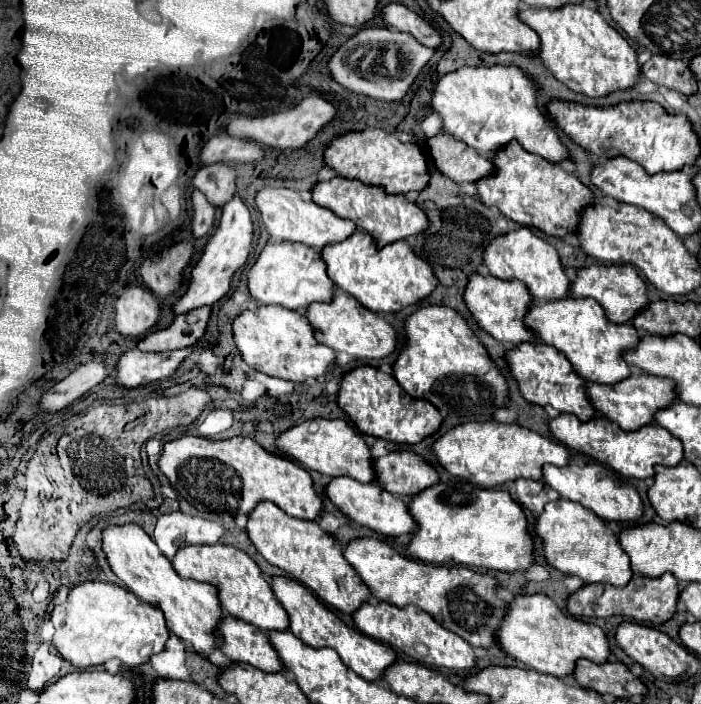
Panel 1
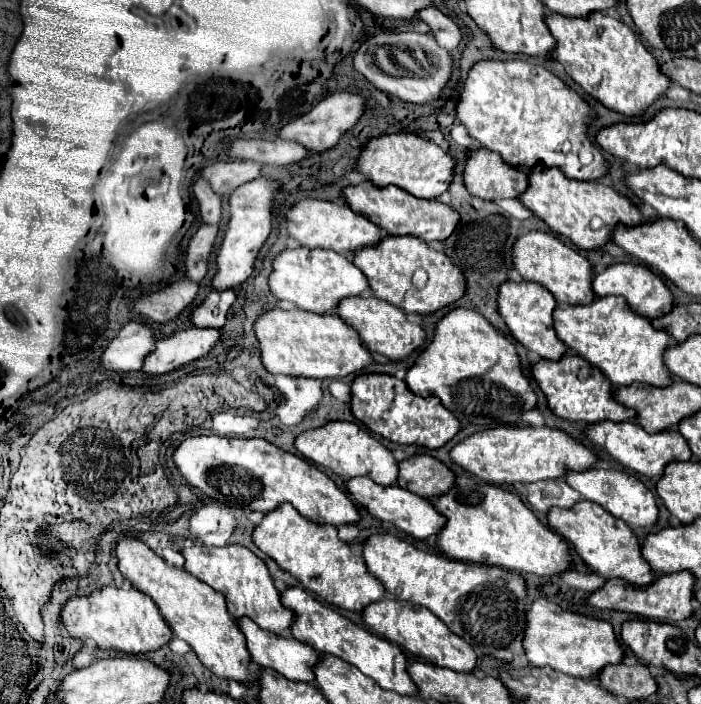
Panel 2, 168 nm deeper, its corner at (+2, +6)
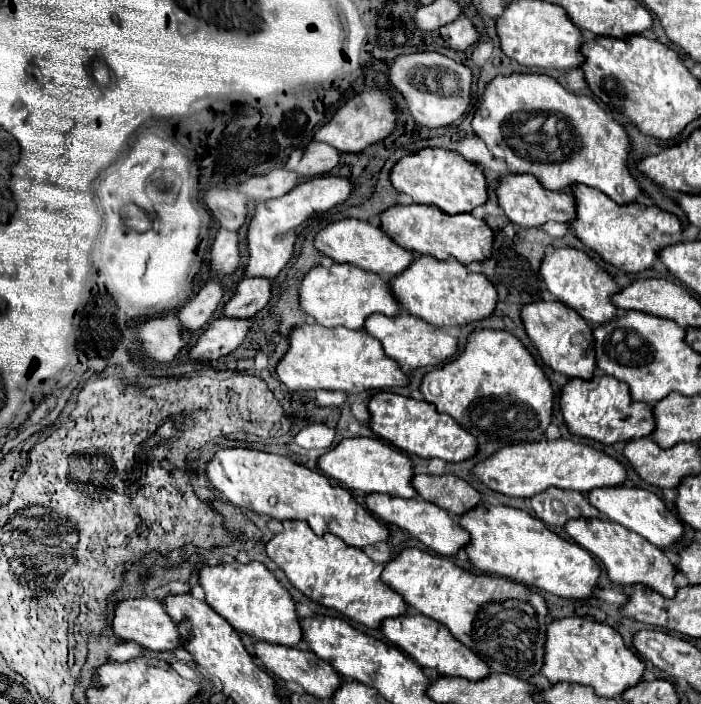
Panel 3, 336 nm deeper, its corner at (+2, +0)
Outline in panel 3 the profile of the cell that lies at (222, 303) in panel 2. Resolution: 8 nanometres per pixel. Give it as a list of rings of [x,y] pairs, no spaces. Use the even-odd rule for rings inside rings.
[[[251,277],[237,283],[235,293],[231,299],[225,301],[221,315],[223,317],[235,317],[235,319],[249,319],[259,309],[263,309],[269,301],[271,293],[271,281],[263,277]]]

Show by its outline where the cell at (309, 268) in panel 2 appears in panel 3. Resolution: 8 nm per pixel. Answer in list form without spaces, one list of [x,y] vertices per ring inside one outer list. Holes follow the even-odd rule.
[[[333,263],[331,267],[311,267],[299,281],[299,307],[319,325],[325,325],[329,329],[363,329],[363,321],[373,313],[399,313],[399,303],[391,295],[389,281],[385,277],[379,277],[375,273],[363,273],[363,269],[347,263]]]

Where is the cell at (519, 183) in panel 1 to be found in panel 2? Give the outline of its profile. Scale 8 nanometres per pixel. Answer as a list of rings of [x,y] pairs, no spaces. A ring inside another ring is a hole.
[[[537,165],[537,167],[533,167],[529,171],[529,189],[521,195],[519,201],[527,209],[531,209],[539,219],[543,219],[555,233],[571,239],[581,249],[603,249],[607,243],[611,243],[611,235],[613,235],[613,229],[617,225],[637,227],[639,223],[647,223],[647,217],[641,215],[639,207],[631,199],[627,199],[625,195],[617,193],[615,189],[611,189],[611,187],[607,187],[603,183],[585,183],[585,181],[569,179],[567,175],[563,175],[563,171],[545,169],[541,165]]]

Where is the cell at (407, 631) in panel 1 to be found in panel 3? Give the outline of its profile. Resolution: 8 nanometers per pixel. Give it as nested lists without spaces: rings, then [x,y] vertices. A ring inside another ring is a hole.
[[[399,615],[383,619],[381,633],[387,641],[391,641],[397,649],[407,653],[411,659],[415,659],[421,667],[435,669],[437,673],[443,673],[445,677],[467,677],[467,679],[483,679],[489,675],[489,667],[485,661],[481,661],[471,649],[467,649],[461,641],[451,637],[451,633],[445,629],[445,625],[435,623],[431,617],[425,615]]]

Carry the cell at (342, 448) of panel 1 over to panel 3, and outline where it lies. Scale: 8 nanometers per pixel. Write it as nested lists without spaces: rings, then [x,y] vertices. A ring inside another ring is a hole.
[[[351,437],[339,441],[327,453],[317,459],[319,469],[343,483],[347,489],[359,489],[363,493],[387,493],[403,499],[415,497],[415,489],[411,487],[413,467],[407,455],[395,451],[389,443],[373,437]]]

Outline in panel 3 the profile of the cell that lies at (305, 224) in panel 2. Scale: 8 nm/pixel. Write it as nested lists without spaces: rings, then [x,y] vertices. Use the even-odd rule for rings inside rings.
[[[351,217],[327,223],[315,235],[315,247],[319,249],[319,253],[331,257],[337,263],[351,263],[355,267],[361,267],[365,271],[371,271],[371,273],[377,273],[377,275],[385,275],[385,277],[401,273],[417,257],[417,253],[395,245],[377,225],[373,225],[369,221],[351,219]]]

